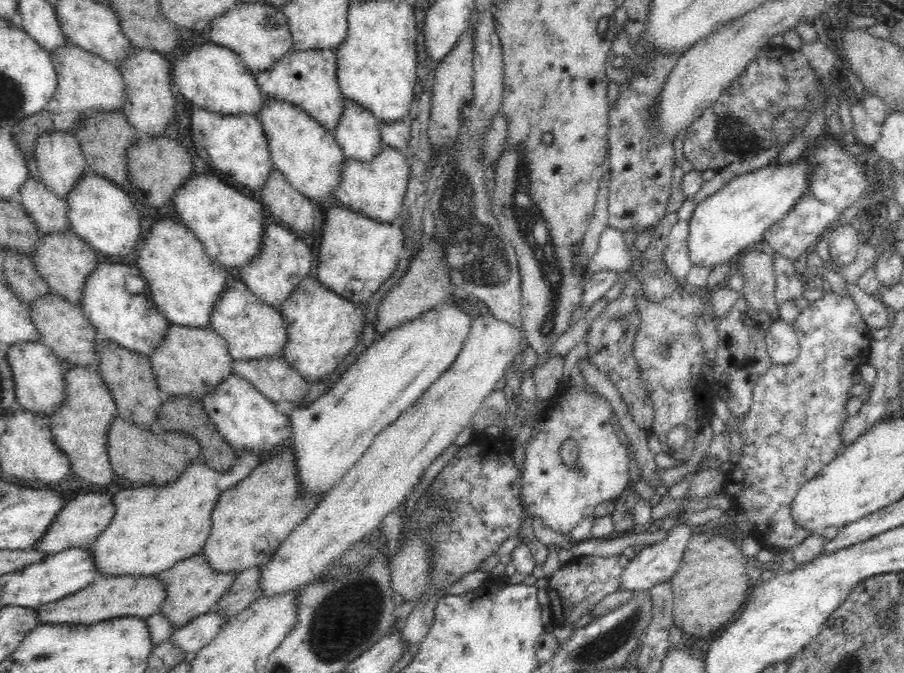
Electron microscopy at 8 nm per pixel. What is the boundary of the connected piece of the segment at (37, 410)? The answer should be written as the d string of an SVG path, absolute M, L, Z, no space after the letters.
M40 340L10 345L7 357L13 370L17 406L40 416L54 416L55 412L61 409L65 399L65 363Z

